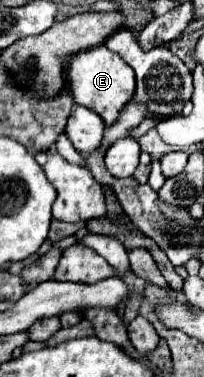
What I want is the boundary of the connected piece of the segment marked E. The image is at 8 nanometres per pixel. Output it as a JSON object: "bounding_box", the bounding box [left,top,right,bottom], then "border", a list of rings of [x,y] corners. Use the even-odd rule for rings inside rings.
{"bounding_box":[65,45,135,123],"border":[[[103,45],[71,55],[65,67],[65,79],[75,103],[95,111],[105,123],[113,123],[117,119],[119,111],[123,109],[123,103],[127,103],[135,91],[133,69],[117,53],[107,51],[107,47]]]}

